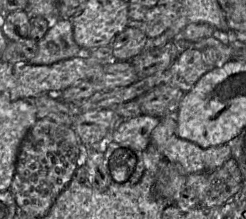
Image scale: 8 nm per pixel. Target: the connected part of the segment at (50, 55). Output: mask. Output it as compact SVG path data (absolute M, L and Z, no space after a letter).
M58 18L52 21L46 35L38 41L37 53L30 63L50 65L82 53L85 51L74 40L72 20Z

